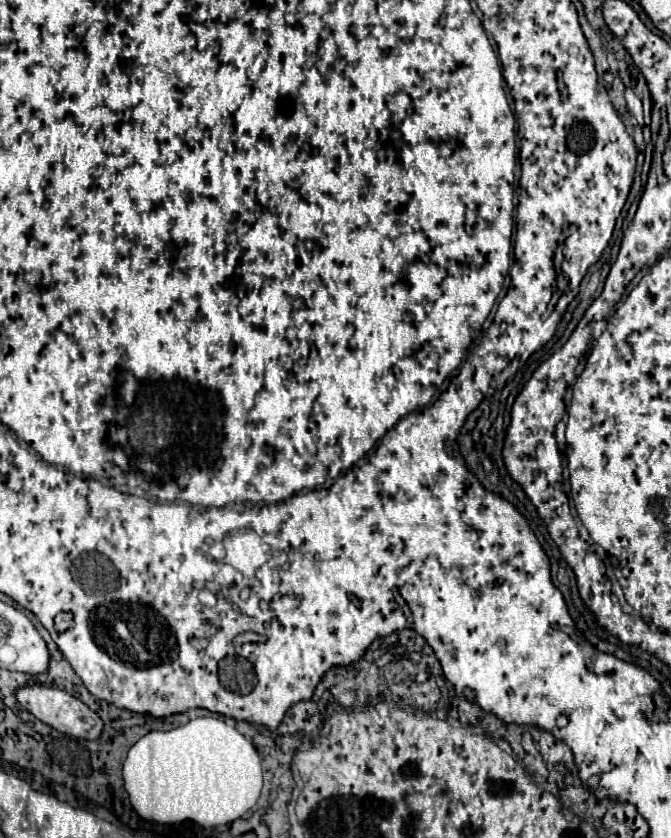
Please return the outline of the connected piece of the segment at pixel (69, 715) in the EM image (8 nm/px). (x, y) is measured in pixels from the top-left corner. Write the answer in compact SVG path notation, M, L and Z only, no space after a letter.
M37 684L21 686L21 688L15 690L15 698L17 698L17 702L23 710L31 712L35 718L39 718L41 722L49 724L51 728L55 728L63 734L69 734L69 736L75 736L75 738L95 740L103 730L103 722L93 710L89 710L79 698L69 696L67 692L63 692L59 688L47 688L47 686L37 686Z

